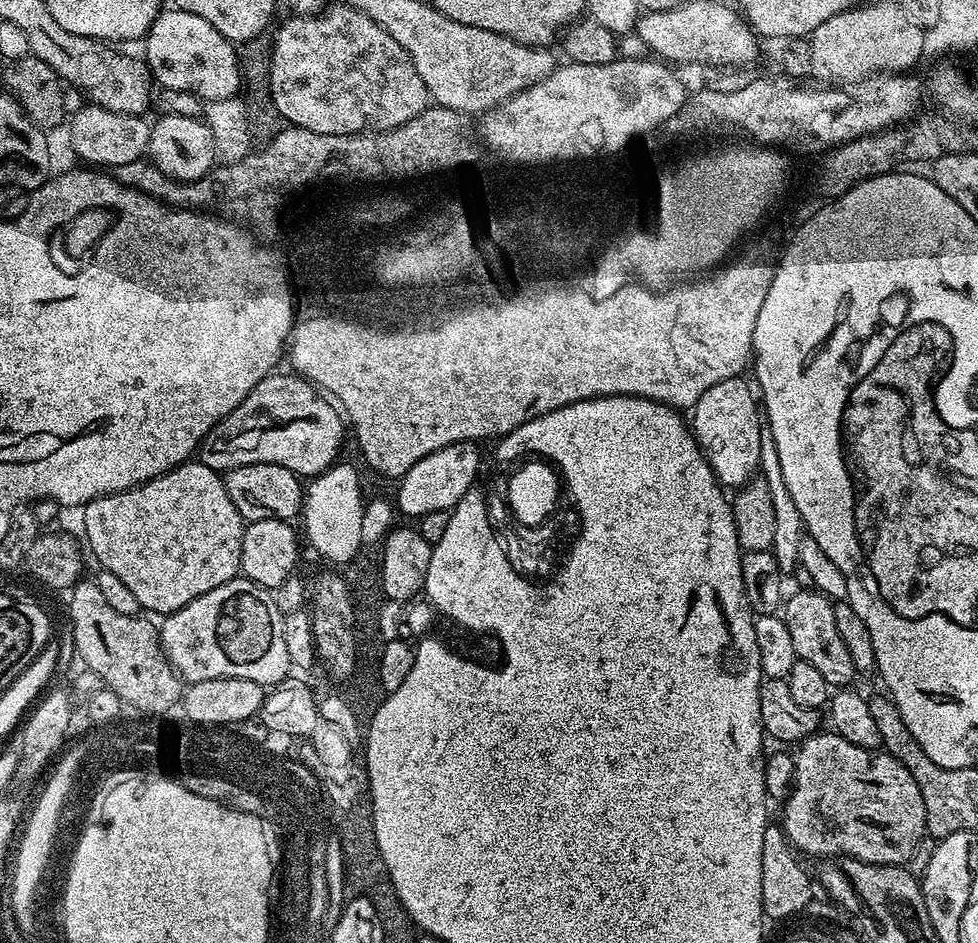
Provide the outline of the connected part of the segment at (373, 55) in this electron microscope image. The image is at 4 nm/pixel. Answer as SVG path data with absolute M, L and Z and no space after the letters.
M329 3L328 7L317 16L292 14L289 17L289 20L277 30L276 36L274 35L274 39L272 40L272 65L270 66L271 104L284 120L285 118L288 119L287 123L289 125L305 127L306 130L312 130L317 134L350 135L355 132L386 131L402 126L403 123L410 122L416 115L422 114L430 107L427 86L423 84L418 70L415 69L411 54L394 40L392 35L384 29L383 25L376 22L374 18L367 16L366 13L361 12L360 9L353 8L351 3Z

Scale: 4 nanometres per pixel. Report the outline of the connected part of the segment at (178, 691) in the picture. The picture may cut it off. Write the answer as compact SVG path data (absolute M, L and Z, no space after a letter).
M82 578L70 590L72 596L68 600L68 616L72 619L72 640L76 643L76 652L84 659L83 667L98 674L103 687L118 696L129 709L145 714L151 712L168 712L179 705L182 700L182 681L164 654L160 645L160 634L157 625L143 620L143 615L127 616L118 614L110 602L106 602L106 594L97 586L95 579Z

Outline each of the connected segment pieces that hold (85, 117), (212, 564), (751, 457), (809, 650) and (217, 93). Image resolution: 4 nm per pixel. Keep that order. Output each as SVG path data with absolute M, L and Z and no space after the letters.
M86 104L84 108L71 115L70 142L73 150L83 159L83 163L98 168L117 168L141 161L148 153L151 123L141 116L126 115L106 110L100 105Z
M185 462L178 465L177 468L171 468L169 472L162 474L158 478L139 484L137 488L128 488L125 492L115 492L112 496L100 496L97 500L92 500L89 504L83 505L82 512L84 512L85 536L83 536L83 539L86 541L86 544L86 539L88 539L88 544L92 547L93 554L100 559L99 567L103 571L115 574L134 593L134 598L138 598L141 609L147 610L149 608L152 612L160 612L159 614L176 612L182 606L194 602L194 598L198 598L210 590L222 586L228 580L237 579L240 572L240 551L242 550L246 522L238 514L234 502L230 502L230 494L226 494L226 486L221 473L215 472L213 468L205 464Z
M735 376L710 386L710 390L706 390L706 394L702 394L695 404L691 413L693 416L690 416L690 427L701 445L728 444L728 473L722 476L725 485L743 486L749 483L757 475L756 467L764 452L764 440L766 444L766 436L762 431L762 408L753 385L749 384L744 378Z
M817 590L809 591L796 592L789 600L787 597L782 604L782 618L790 630L790 638L794 638L796 655L799 659L810 662L810 666L814 666L814 670L819 670L822 673L822 678L826 678L828 685L851 685L853 683L852 675L855 674L858 664L857 661L852 659L852 654L846 646L846 642L842 640L842 634L838 634L838 622L834 622L834 610L832 609L833 601L823 592Z
M161 11L143 41L142 56L153 81L160 88L193 92L204 102L233 99L236 91L239 93L242 88L240 61L233 42L226 39L206 18L194 13L171 11Z

